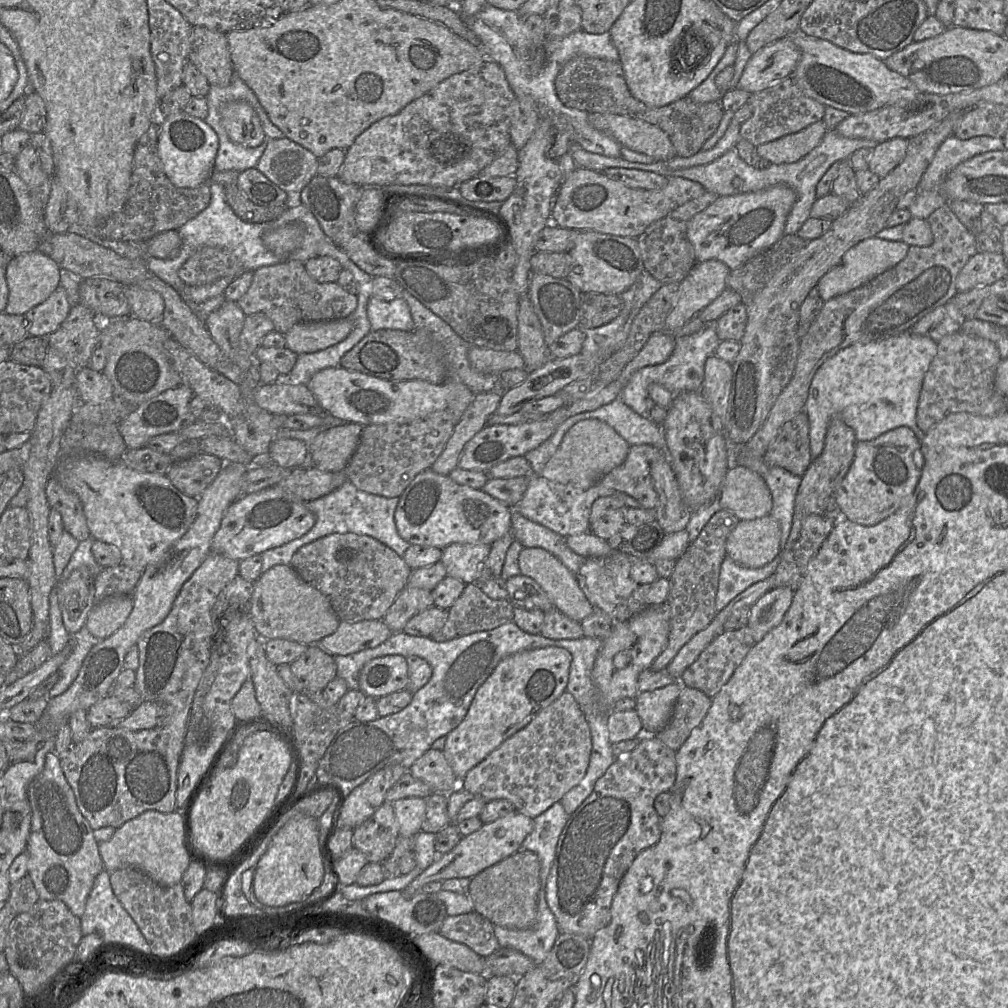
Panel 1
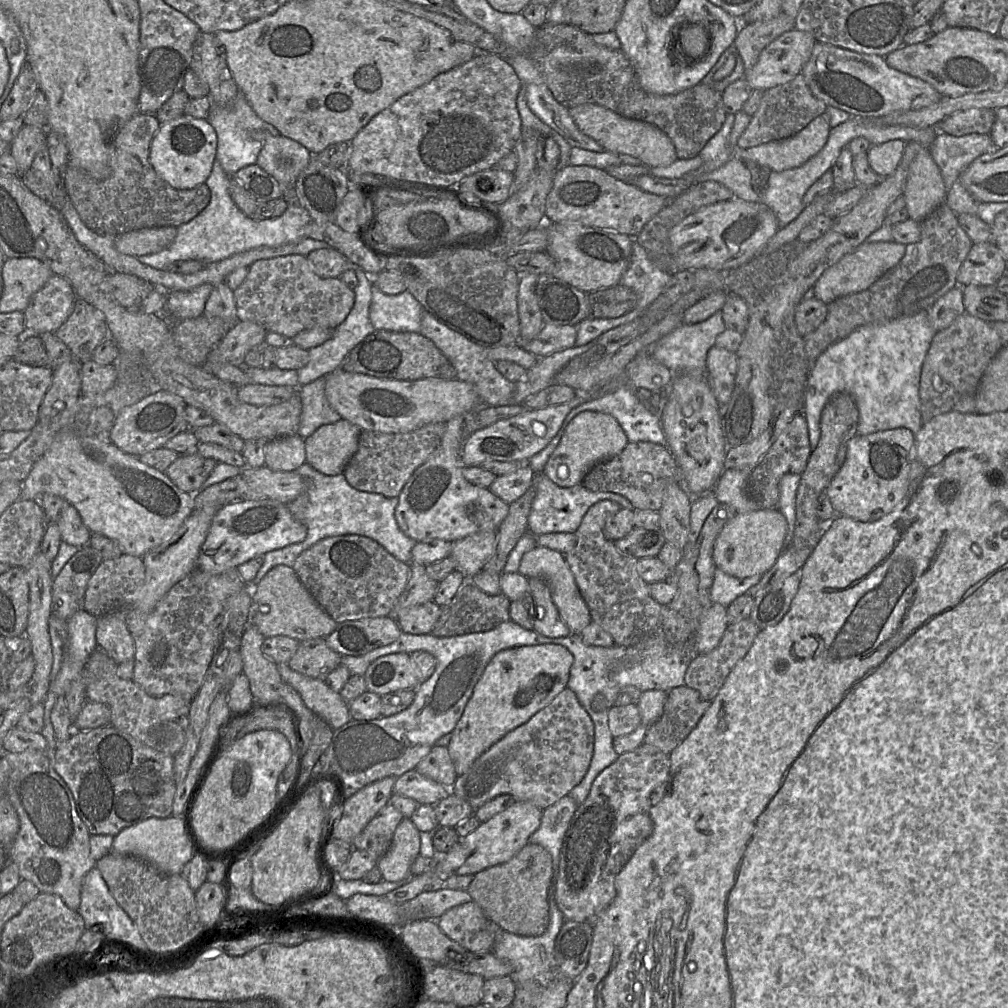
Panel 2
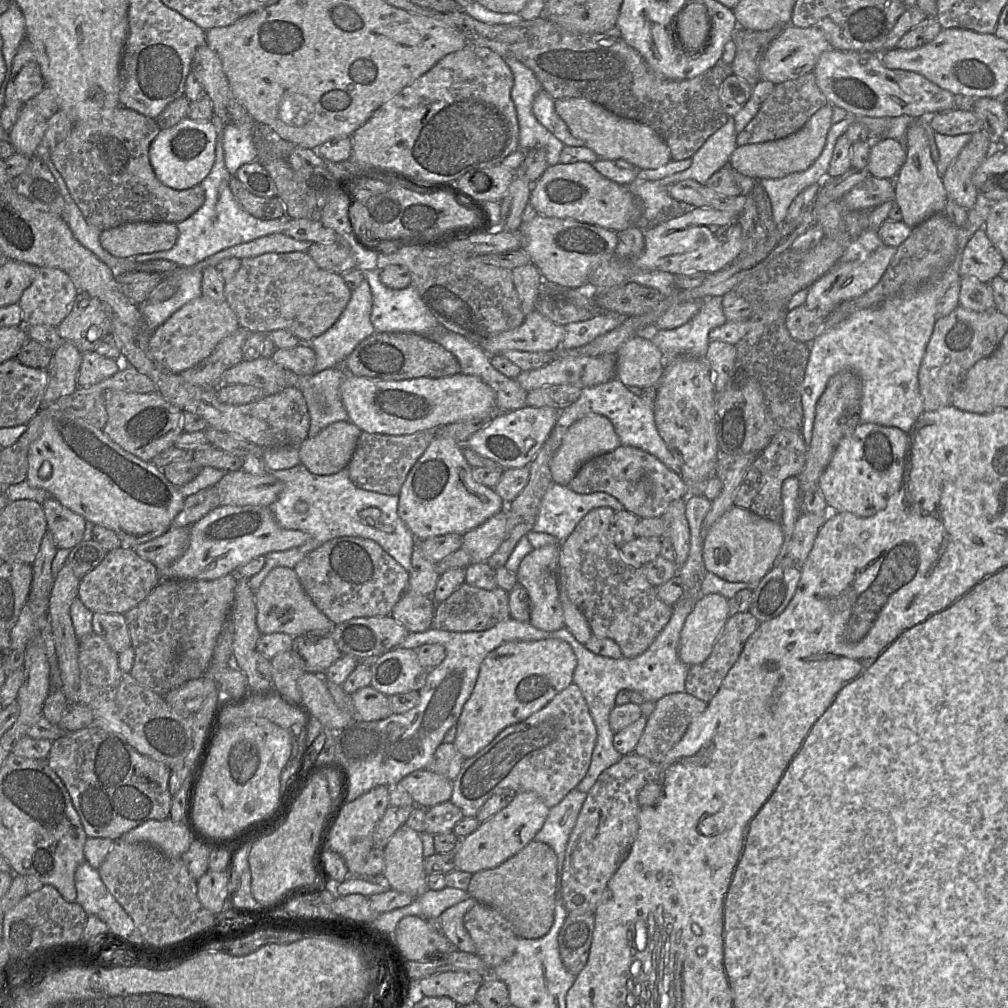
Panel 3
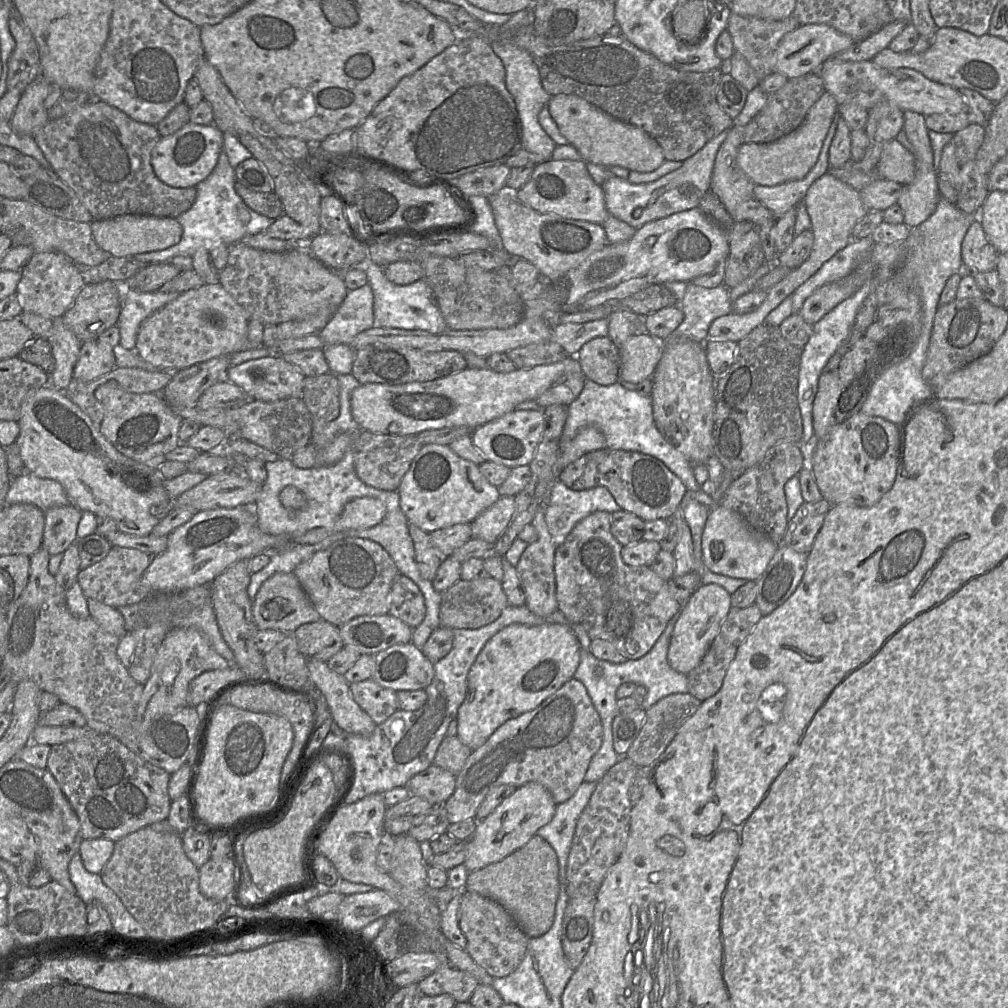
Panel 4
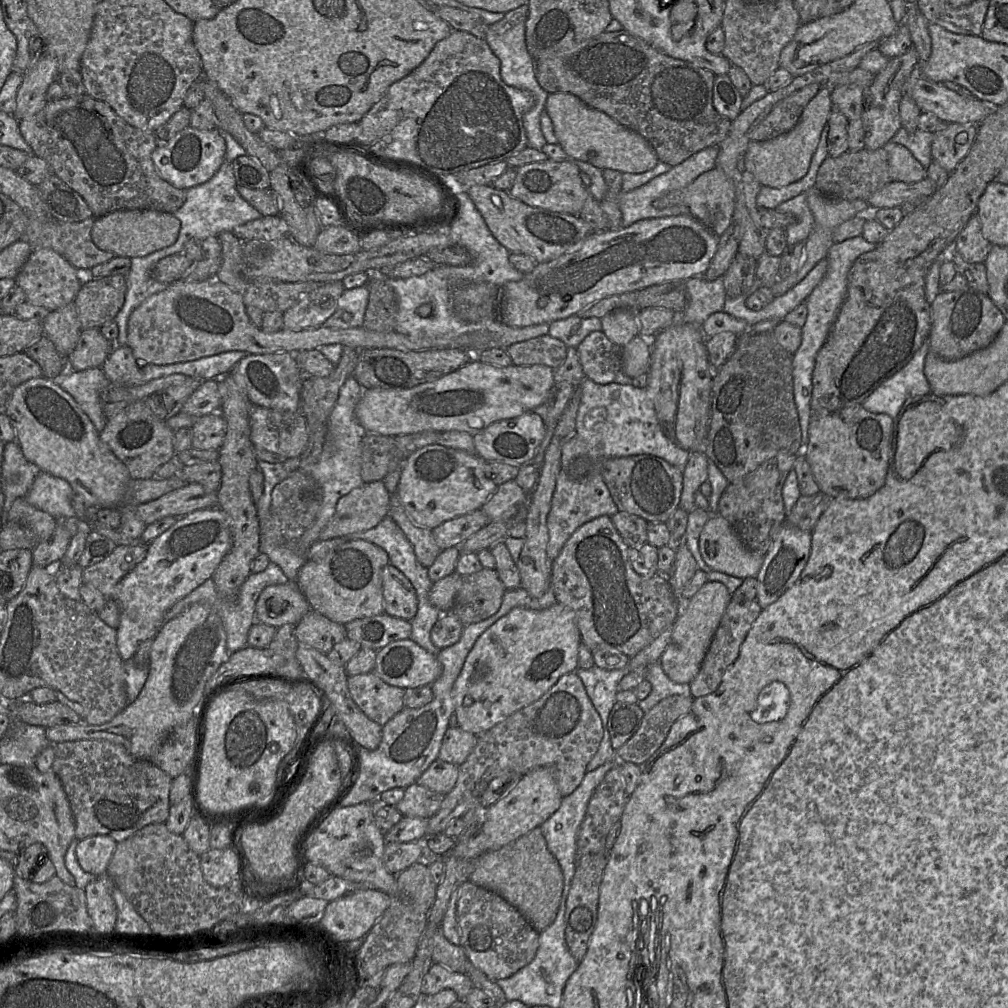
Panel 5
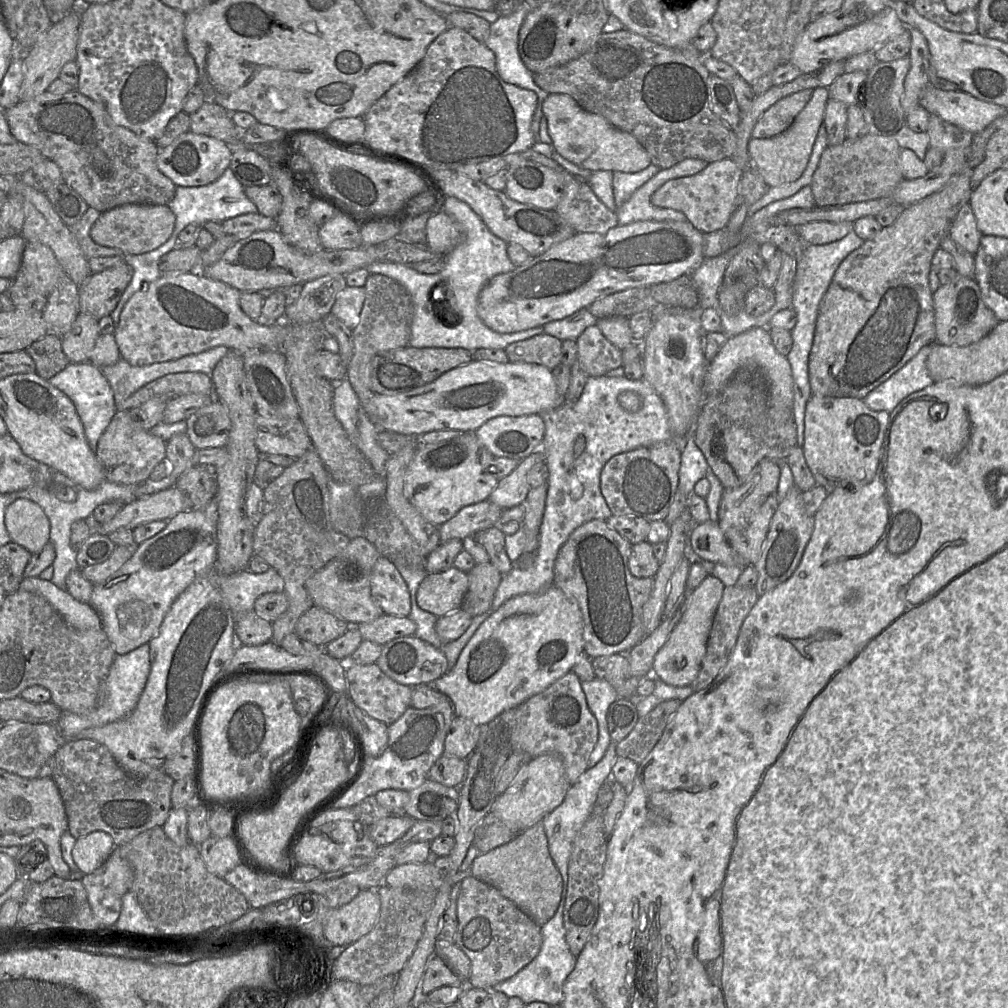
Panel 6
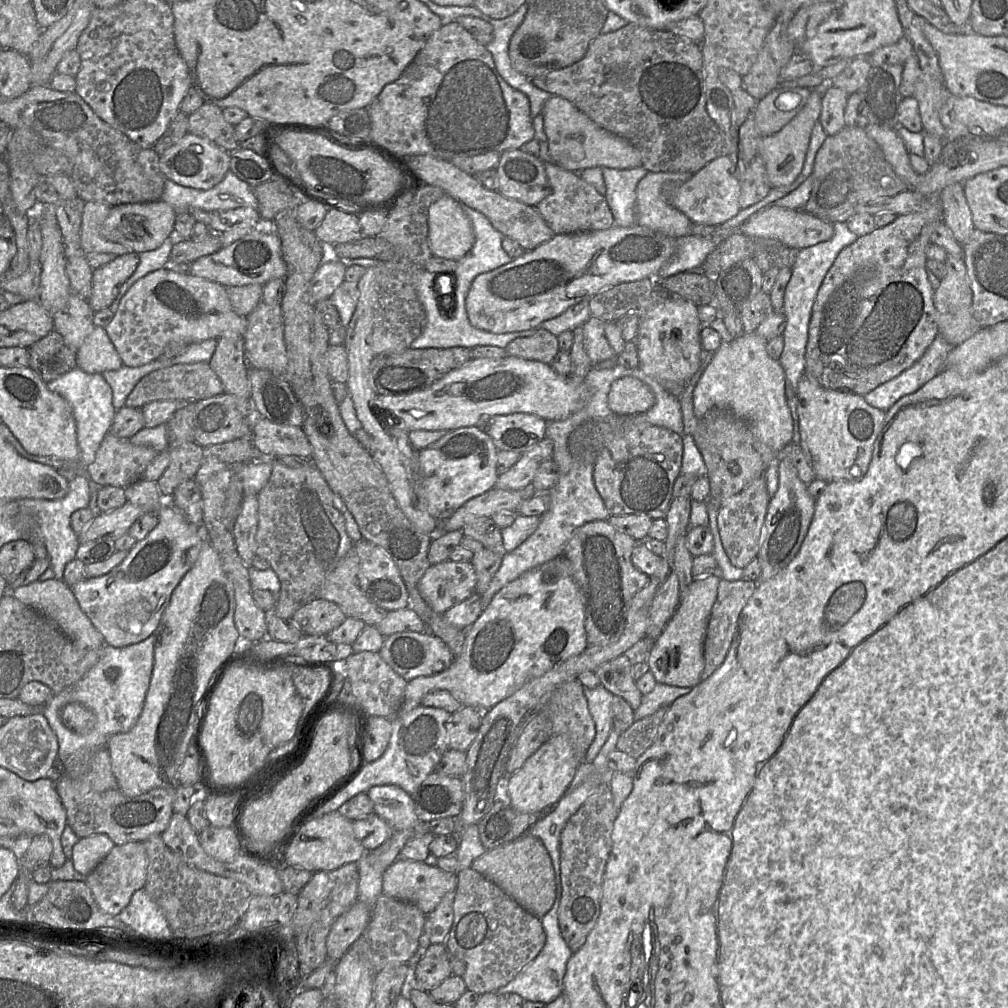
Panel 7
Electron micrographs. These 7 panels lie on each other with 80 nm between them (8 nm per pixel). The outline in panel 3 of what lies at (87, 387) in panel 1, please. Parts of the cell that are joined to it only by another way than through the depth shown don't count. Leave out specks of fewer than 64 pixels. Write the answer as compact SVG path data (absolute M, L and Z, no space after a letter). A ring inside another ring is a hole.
M96 351L85 352L82 354L77 384L79 387L89 387L113 376L118 371L115 359L106 358Z

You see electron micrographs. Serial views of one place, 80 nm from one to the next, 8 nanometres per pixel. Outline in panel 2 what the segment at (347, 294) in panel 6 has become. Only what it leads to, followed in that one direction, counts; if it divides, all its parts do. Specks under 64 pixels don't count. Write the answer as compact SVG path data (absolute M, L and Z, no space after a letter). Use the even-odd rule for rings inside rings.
M350 259L347 260L347 269L354 269L358 285L355 292L355 301L353 308L346 319L333 329L333 334L323 344L308 350L308 363L297 370L298 382L300 386L304 386L313 382L320 377L326 377L330 373L341 369L341 364L346 355L362 342L367 336L375 332L375 328L369 319L369 309L372 300L372 278L360 266L354 264Z

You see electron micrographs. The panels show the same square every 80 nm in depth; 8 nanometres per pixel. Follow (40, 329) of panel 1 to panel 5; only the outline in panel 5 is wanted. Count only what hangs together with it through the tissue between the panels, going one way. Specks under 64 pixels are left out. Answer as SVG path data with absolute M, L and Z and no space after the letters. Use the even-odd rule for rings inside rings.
M33 248L16 276L16 284L24 291L27 302L50 312L74 301L83 283L84 271L88 270L78 270L52 249Z

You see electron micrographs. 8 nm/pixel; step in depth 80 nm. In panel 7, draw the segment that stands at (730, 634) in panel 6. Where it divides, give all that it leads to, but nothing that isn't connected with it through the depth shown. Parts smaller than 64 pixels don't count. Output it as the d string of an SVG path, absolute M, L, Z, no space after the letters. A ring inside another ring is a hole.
M720 579L717 597L711 610L704 642L704 669L701 674L702 681L710 677L725 660L737 628L739 615L752 596L757 584L758 581L746 581L742 579L728 581Z

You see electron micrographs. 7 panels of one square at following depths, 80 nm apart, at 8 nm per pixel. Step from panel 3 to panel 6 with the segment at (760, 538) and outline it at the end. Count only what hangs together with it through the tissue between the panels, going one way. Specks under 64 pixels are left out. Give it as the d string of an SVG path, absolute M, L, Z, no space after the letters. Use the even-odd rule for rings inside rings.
M707 520L701 524L694 524L689 540L693 551L704 560L727 566L745 567L749 565L742 563L734 553L718 522Z

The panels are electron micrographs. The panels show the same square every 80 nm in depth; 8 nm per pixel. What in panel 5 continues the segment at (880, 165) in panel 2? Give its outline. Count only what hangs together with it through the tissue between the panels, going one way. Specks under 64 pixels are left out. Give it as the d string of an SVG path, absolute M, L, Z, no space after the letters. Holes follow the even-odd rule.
M892 143L884 146L888 153L888 162L892 181L905 183L919 182L927 177L927 170L904 146Z

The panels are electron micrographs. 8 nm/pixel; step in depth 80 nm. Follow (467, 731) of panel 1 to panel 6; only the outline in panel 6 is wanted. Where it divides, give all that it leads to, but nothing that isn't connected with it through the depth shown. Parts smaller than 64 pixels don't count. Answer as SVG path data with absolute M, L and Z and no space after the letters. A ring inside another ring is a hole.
M551 585L540 593L527 593L515 596L504 602L494 613L492 613L476 630L469 642L463 648L459 658L453 668L440 678L428 683L427 685L445 694L450 699L454 714L467 718L475 724L482 726L492 721L496 716L505 710L515 708L524 703L529 698L537 695L549 687L560 677L569 672L577 663L579 657L584 653L583 639L583 617L578 605L568 598L562 590L555 585Z

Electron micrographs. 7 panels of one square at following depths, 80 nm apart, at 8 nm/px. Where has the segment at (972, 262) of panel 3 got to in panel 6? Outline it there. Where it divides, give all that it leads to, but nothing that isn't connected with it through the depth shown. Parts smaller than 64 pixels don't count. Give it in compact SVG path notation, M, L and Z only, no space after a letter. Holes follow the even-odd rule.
M966 204L960 208L949 227L950 238L971 255L979 248L982 234L977 229L974 213Z

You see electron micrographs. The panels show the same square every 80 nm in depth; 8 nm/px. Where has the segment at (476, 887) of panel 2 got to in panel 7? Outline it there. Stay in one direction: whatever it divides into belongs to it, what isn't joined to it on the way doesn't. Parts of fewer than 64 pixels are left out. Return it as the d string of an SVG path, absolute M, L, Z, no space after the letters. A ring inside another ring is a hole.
M524 833L511 842L486 850L470 867L493 881L519 906L538 918L542 918L554 904L556 883L551 857L543 842L532 834Z

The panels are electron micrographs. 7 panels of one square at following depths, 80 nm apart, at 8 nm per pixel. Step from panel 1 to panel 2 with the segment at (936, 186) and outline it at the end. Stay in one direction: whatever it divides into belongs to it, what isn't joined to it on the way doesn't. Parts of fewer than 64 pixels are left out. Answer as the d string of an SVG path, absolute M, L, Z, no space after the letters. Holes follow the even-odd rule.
M939 131L929 148L931 157L940 170L946 194L972 161L998 149L1000 148L996 148L988 134L973 133L955 137Z

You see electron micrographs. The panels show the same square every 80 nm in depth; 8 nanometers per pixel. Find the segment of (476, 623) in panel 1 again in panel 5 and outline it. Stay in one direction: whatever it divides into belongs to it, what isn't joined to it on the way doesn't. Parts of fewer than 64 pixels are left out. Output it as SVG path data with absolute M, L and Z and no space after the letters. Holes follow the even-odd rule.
M483 567L478 572L462 576L462 586L455 597L450 612L459 618L463 626L481 622L499 610L505 591L496 570Z

